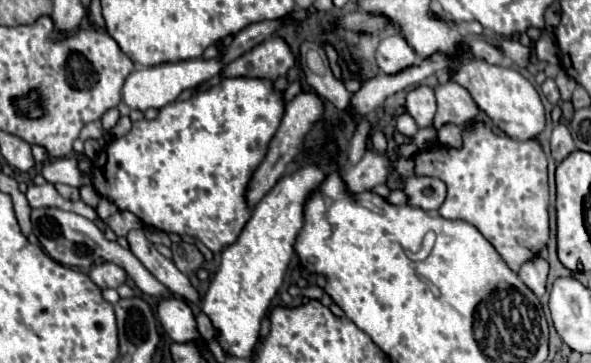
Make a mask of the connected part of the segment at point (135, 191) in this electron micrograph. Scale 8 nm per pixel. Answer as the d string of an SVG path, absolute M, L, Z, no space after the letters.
M225 78L225 80L221 80L219 86L195 94L191 100L171 102L169 106L163 106L159 110L159 116L153 120L143 118L143 120L133 122L133 128L129 134L125 134L123 138L111 140L109 146L103 148L101 154L93 160L93 170L91 170L93 186L101 196L115 202L119 210L133 212L143 224L153 226L153 228L163 230L163 232L189 234L189 236L201 240L211 252L221 252L225 246L229 246L237 240L237 234L243 230L245 222L249 220L249 210L245 210L245 182L249 182L249 174L253 174L253 166L257 166L257 162L261 162L261 158L265 158L265 150L269 146L269 140L277 132L277 126L283 118L283 108L285 108L283 92L273 90L273 82L265 82L261 78Z

